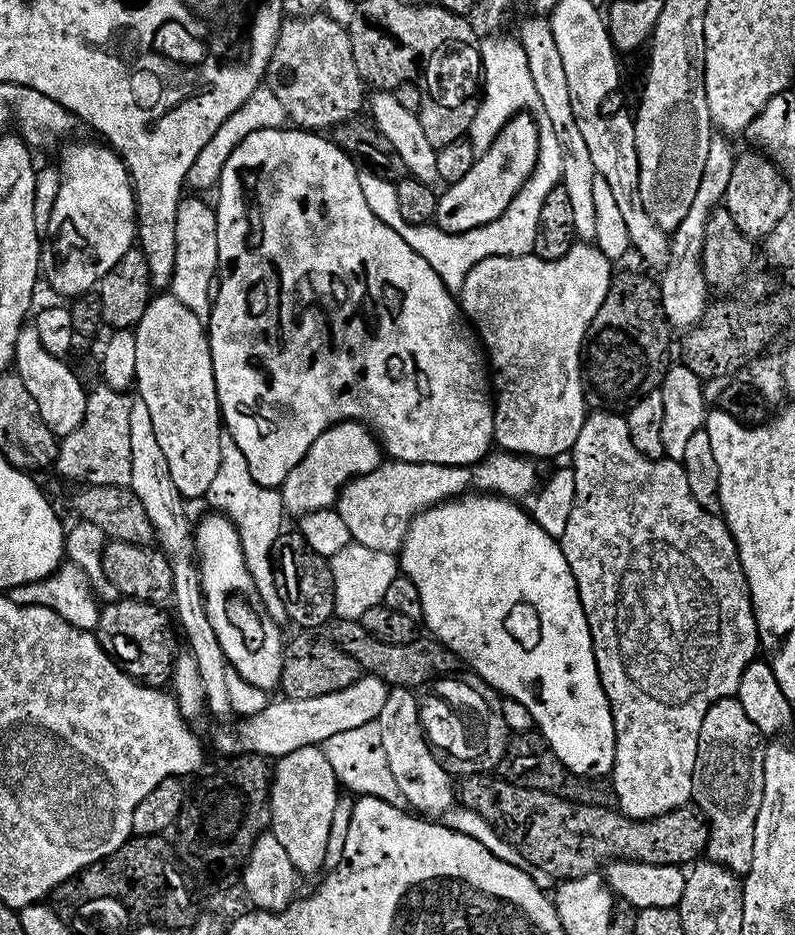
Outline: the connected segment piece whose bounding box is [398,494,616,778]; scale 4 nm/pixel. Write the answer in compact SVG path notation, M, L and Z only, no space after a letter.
M464 494L459 498L449 498L443 504L429 507L417 516L410 526L404 547L398 553L399 571L416 587L420 595L420 608L424 611L424 620L433 637L445 644L461 661L464 660L484 679L483 683L495 689L501 697L516 699L533 715L533 722L545 742L552 747L552 755L560 760L576 778L583 778L592 772L602 772L611 777L612 768L616 765L616 731L614 718L610 710L608 695L598 674L596 655L592 645L590 626L586 618L586 610L582 606L582 598L578 590L578 582L570 570L570 562L566 562L566 554L561 541L542 530L533 517L520 509L519 503L513 502L500 494Z

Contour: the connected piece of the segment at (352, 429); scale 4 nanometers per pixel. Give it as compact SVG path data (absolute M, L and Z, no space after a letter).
M344 421L332 425L290 472L280 489L285 511L296 518L320 510L331 509L338 501L345 485L358 476L372 473L384 462L384 451L379 439L367 425L359 421Z

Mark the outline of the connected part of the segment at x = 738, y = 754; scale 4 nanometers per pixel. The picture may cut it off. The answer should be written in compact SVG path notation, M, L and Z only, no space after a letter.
M736 698L719 700L702 722L692 798L708 816L710 842L706 856L741 878L747 877L750 866L754 866L754 834L766 790L765 747L764 733Z

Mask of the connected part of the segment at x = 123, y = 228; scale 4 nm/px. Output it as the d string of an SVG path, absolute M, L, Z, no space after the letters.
M69 143L63 149L63 152L65 151L64 161L59 161L58 164L60 189L58 190L58 202L54 202L52 211L50 236L57 241L57 251L60 252L60 277L56 278L56 284L60 284L60 288L68 288L68 298L72 298L72 280L76 280L76 288L95 289L101 278L110 274L110 270L114 270L114 266L122 262L124 255L133 251L138 240L136 190L132 186L128 168L117 152L112 151L103 143L95 143Z

